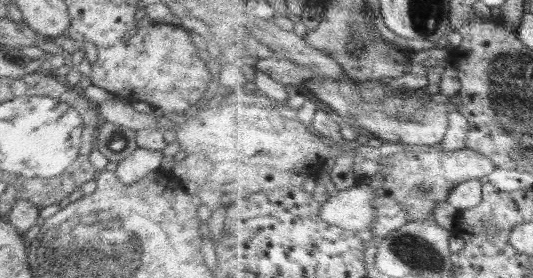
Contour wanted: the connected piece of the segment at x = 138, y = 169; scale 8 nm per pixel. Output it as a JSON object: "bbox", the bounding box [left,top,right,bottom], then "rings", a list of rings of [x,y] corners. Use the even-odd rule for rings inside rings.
{"bbox":[112,147,164,183],"rings":[[[138,147],[127,159],[117,163],[112,168],[123,183],[135,183],[143,179],[144,175],[161,168],[164,155],[159,151],[149,151]]]}

